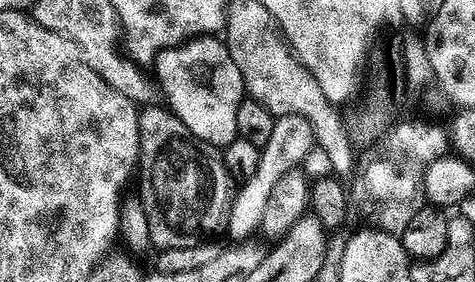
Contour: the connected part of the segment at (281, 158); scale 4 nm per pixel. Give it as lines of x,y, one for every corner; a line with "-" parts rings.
281,115
276,118
273,125
273,133
269,135
269,141
265,143
259,152
259,164
257,173
247,179
243,187
234,192
231,200
231,212
227,218
226,234
232,235
232,240
247,241
252,238
253,231
259,231
265,217
265,205
269,201
269,193
273,193
273,185
277,185
280,177
293,167
302,164
305,153
316,146
314,129
311,122
303,115

